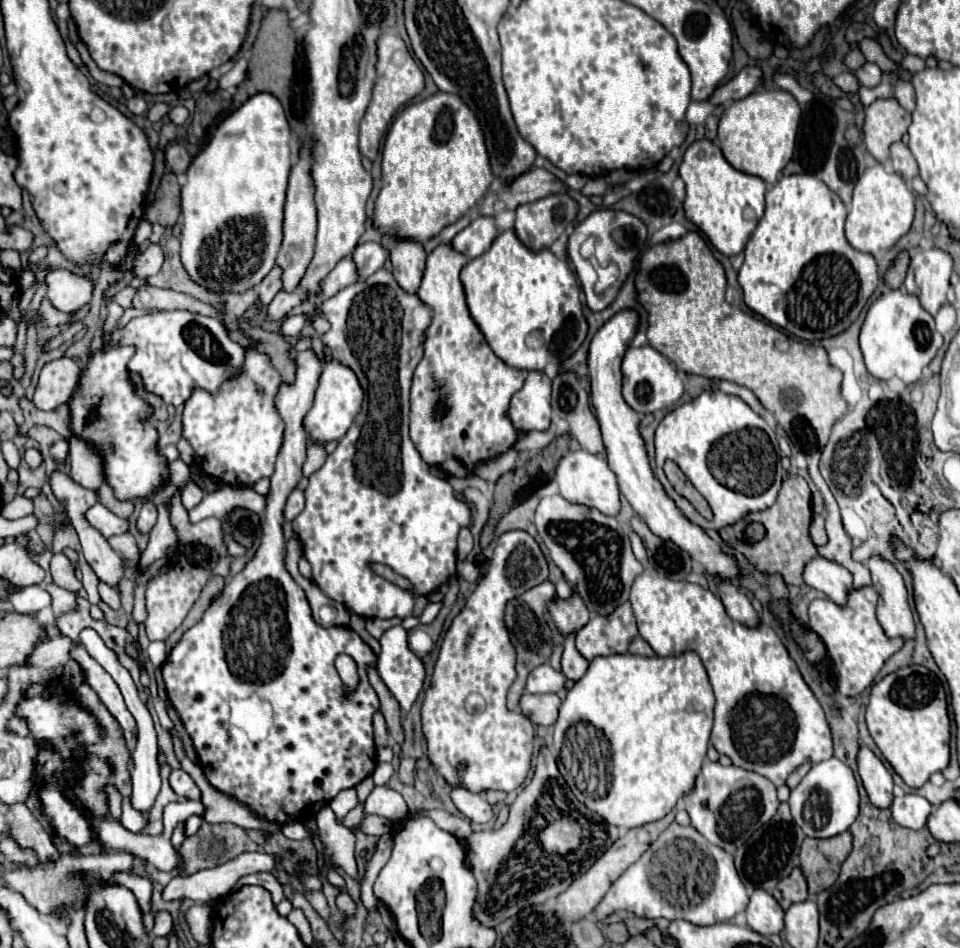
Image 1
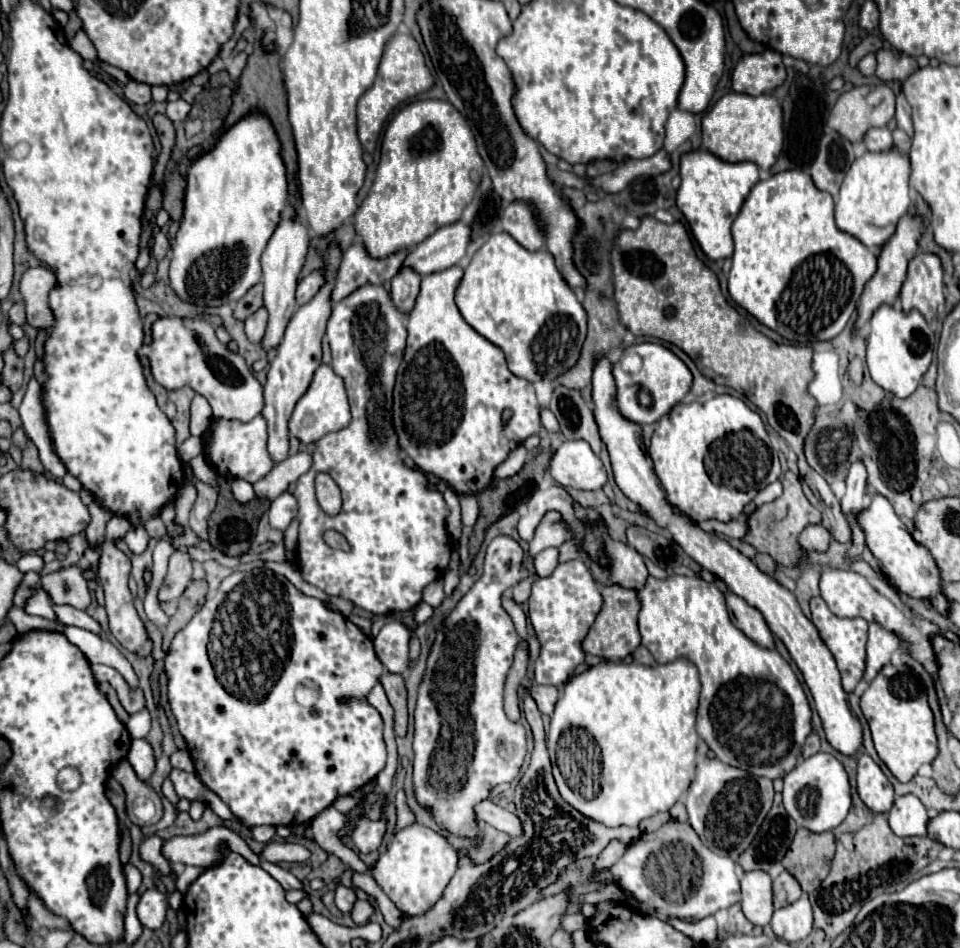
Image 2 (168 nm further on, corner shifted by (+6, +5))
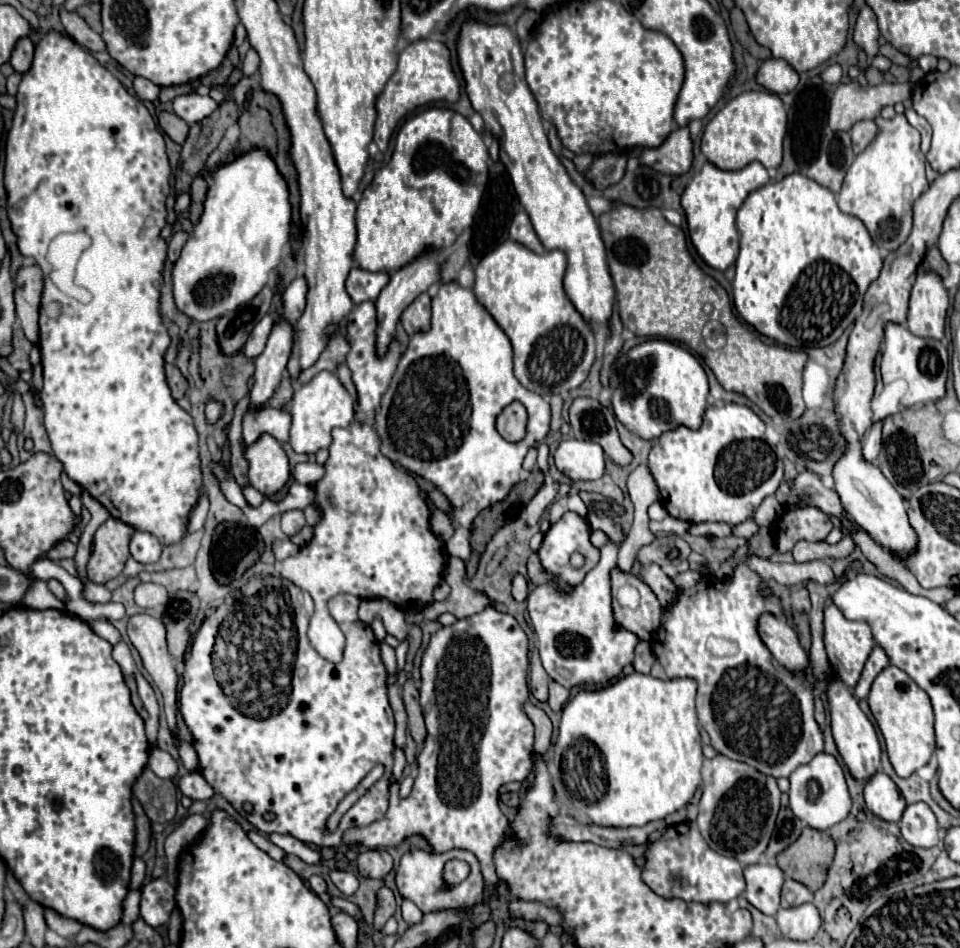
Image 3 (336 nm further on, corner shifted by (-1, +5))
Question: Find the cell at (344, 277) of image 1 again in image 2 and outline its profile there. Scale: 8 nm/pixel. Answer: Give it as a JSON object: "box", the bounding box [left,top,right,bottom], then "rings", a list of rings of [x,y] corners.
{"box":[295,270,325,306],"rings":[[[315,270],[315,272],[311,272],[309,276],[301,278],[299,284],[297,284],[297,292],[295,292],[295,302],[297,302],[297,306],[307,304],[307,302],[317,294],[317,290],[319,290],[323,284],[325,284],[323,270]]]}

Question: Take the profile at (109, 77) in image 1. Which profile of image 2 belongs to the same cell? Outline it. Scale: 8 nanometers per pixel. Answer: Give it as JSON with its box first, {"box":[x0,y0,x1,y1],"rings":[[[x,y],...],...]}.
{"box":[71,30,97,60],"rings":[[[79,30],[73,38],[71,38],[71,48],[75,50],[75,52],[79,52],[85,60],[97,60],[97,52],[95,52],[95,46],[91,44],[91,40],[89,40],[89,36],[83,32],[83,30]]]}

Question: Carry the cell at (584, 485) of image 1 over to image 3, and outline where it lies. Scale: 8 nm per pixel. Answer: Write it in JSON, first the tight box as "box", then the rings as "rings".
{"box":[554,438,606,480],"rings":[[[568,438],[562,440],[554,454],[556,468],[570,478],[576,480],[598,480],[606,472],[604,452],[596,442]]]}

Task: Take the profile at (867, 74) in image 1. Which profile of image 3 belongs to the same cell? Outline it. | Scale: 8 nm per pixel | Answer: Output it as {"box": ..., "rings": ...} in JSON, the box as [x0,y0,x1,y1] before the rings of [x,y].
{"box":[854,6,880,60],"rings":[[[864,6],[858,14],[858,22],[854,28],[854,42],[868,54],[870,60],[878,54],[878,36],[880,28],[876,22],[876,14],[870,6]]]}

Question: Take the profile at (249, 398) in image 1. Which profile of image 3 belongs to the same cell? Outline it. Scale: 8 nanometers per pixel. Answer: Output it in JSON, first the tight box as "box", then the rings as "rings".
{"box":[244,434,290,496],"rings":[[[260,434],[258,440],[244,448],[244,458],[248,462],[248,480],[264,496],[276,494],[290,478],[288,458],[270,434]]]}

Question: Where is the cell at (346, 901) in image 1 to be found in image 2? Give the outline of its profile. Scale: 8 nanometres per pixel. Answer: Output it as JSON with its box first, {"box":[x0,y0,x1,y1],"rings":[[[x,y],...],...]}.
{"box":[351,900,375,924],"rings":[[[357,900],[353,910],[351,910],[351,916],[353,916],[353,920],[357,924],[367,924],[373,912],[375,912],[375,908],[373,908],[373,904],[369,900]]]}

